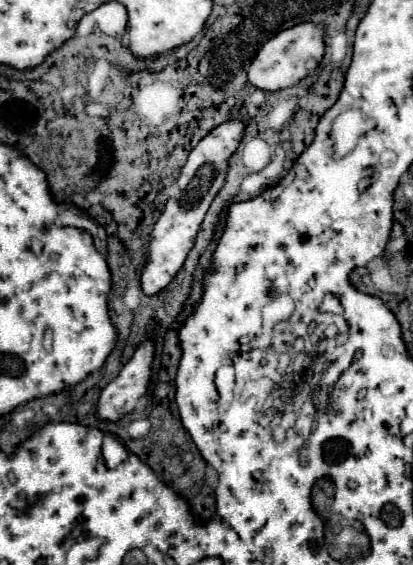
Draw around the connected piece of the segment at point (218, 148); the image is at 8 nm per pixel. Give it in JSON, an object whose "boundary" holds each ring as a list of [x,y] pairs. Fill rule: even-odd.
{"boundary":[[[228,121],[228,123],[222,123],[216,129],[212,129],[190,151],[188,161],[182,167],[180,177],[176,181],[178,191],[174,191],[174,195],[166,201],[164,211],[162,211],[160,219],[154,223],[152,233],[150,233],[148,259],[146,259],[146,263],[142,267],[142,275],[140,275],[140,285],[142,285],[144,295],[156,295],[158,291],[162,291],[176,277],[178,269],[184,265],[184,259],[194,245],[200,223],[202,223],[212,199],[216,197],[216,193],[220,191],[220,187],[224,183],[224,177],[226,177],[224,167],[228,165],[230,155],[236,151],[242,135],[244,135],[244,123]]]}

